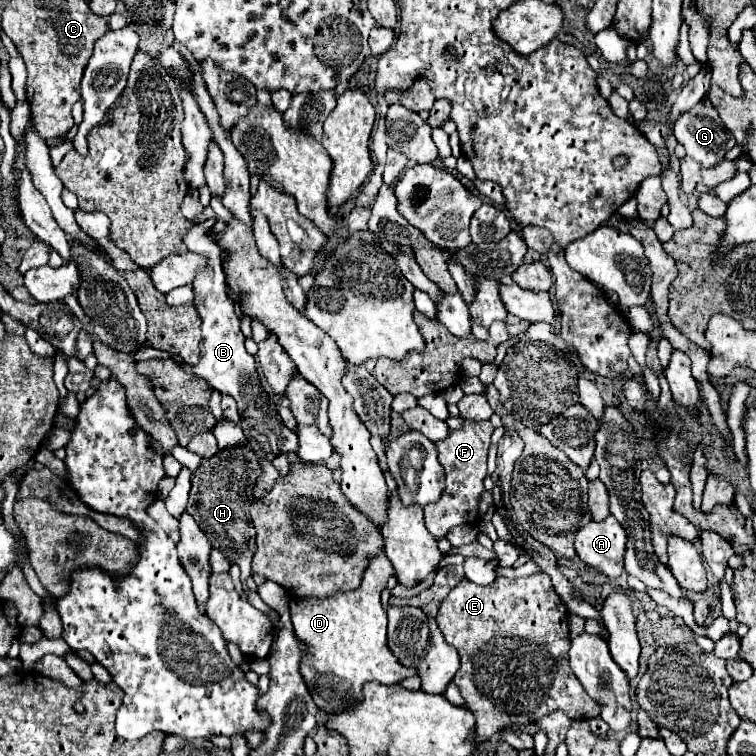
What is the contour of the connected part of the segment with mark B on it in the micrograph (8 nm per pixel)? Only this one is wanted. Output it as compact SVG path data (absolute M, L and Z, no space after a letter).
M210 220L196 224L186 234L186 248L190 252L202 254L208 258L206 272L198 272L194 284L194 306L198 314L202 316L202 342L200 342L200 362L196 366L188 366L186 370L202 376L208 380L208 384L222 394L230 394L238 402L240 412L240 424L244 430L244 436L250 444L250 448L264 460L274 460L278 454L284 452L298 452L298 436L288 430L278 416L276 404L270 400L266 390L260 386L258 372L256 372L256 360L250 356L244 348L244 334L240 330L240 320L234 312L234 302L226 294L226 280L224 280L224 268L220 264L220 248L218 242L208 234L208 228L214 226Z

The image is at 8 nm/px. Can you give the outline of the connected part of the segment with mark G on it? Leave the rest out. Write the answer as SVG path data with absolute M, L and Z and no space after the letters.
M696 104L674 124L676 140L686 148L686 154L704 168L724 162L726 152L736 146L734 134L728 132L714 112L714 108Z

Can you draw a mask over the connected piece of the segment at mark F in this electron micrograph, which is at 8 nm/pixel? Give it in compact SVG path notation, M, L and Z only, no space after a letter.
M464 420L462 430L450 432L450 436L444 442L436 444L438 460L446 470L446 490L438 502L424 506L424 520L430 534L436 538L446 536L446 532L452 526L458 524L474 524L478 520L478 502L480 494L484 490L484 476L486 476L486 458L490 448L490 436L492 436L492 424L490 422L474 422Z

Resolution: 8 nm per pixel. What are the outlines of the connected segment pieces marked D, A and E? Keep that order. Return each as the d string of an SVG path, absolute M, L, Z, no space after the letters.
M378 552L369 561L358 590L324 600L304 598L290 602L294 632L310 646L308 656L300 664L300 672L316 706L328 714L338 714L362 702L362 688L370 680L400 684L404 678L418 674L416 668L402 668L388 648L388 616L380 604L380 592L386 588L388 576L396 576L396 572L386 554Z
M614 516L580 528L574 548L582 562L610 578L618 578L624 572L626 530L618 524L618 520L614 520Z
M534 574L514 580L498 578L488 586L480 586L462 578L440 604L436 622L446 642L456 646L460 654L460 670L454 674L454 684L466 700L466 706L474 712L478 740L486 746L488 752L490 736L502 728L522 730L556 710L562 710L572 720L588 720L600 714L598 704L586 694L580 680L568 666L568 610L562 598L556 594L548 574Z

